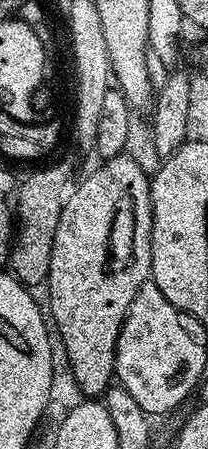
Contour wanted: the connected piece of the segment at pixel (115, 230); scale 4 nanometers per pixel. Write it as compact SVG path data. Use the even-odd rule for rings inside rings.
M127 156L106 158L100 169L93 170L75 190L70 190L57 219L52 261L45 282L47 297L51 300L49 317L58 344L59 341L63 344L71 377L87 399L102 398L113 385L119 332L137 291L151 275L151 182L149 173Z

